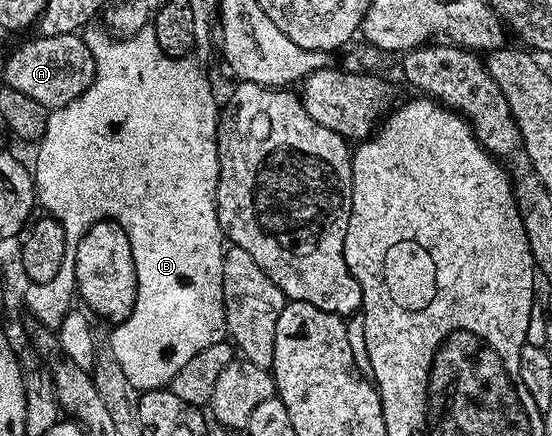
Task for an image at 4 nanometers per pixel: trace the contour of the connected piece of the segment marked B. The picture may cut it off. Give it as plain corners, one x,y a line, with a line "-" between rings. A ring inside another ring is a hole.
146,26
128,38
113,37
107,30
83,32
84,44
90,49
94,57
96,76
86,89
86,93
79,95
70,105
49,110
44,134
38,140
40,148
36,151
36,167
34,166
34,182
36,184
36,198
39,206
45,207
47,214
62,225
66,233
66,253
75,256
76,244
95,223
111,221
117,223
126,233
130,241
130,249
134,257
136,270
136,300
130,317
111,328
110,341
107,345
109,353
117,359
130,379
132,386
138,392
154,391
168,385
179,370
190,361
195,354
208,346
221,342
226,335
224,321
224,290
222,289
222,269
224,265
225,248
222,243
222,232
218,213
216,212
216,186
220,180
220,166
218,165
218,145
216,144
216,129
218,124
218,99
212,92
212,83
208,75
195,63
195,58
171,59
158,45
156,34
151,26

